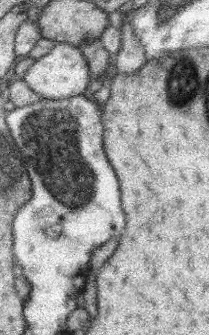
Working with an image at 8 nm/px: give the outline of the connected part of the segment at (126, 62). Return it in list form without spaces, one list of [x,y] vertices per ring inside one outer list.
[[[127,19],[124,20],[121,26],[121,47],[116,53],[116,64],[117,67],[115,73],[124,73],[131,75],[136,72],[146,61],[146,53],[142,43],[138,41],[138,38],[134,36],[132,23]]]

